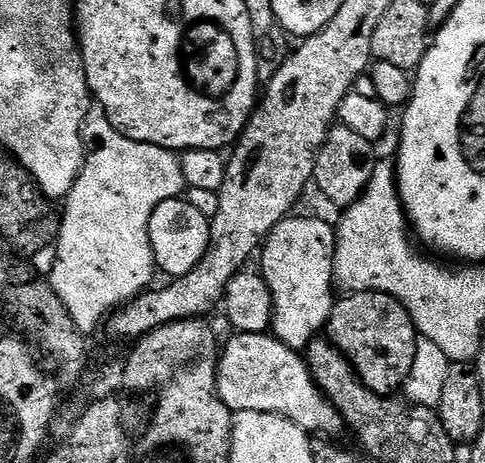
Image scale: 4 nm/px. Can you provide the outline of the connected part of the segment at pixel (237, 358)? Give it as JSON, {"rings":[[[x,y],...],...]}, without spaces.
{"rings":[[[242,332],[235,333],[233,337],[227,342],[225,348],[223,345],[219,360],[217,361],[217,378],[216,385],[218,386],[219,396],[234,414],[238,412],[248,413],[274,413],[276,416],[284,416],[287,420],[294,422],[300,429],[309,434],[315,434],[318,432],[324,434],[326,438],[336,438],[332,436],[340,436],[343,432],[346,432],[346,425],[344,423],[344,417],[341,416],[339,410],[334,407],[332,401],[327,399],[324,393],[319,387],[317,387],[315,380],[312,376],[312,372],[308,368],[307,361],[303,358],[303,355],[293,348],[286,346],[283,342],[273,336],[271,333],[263,332]]]}

